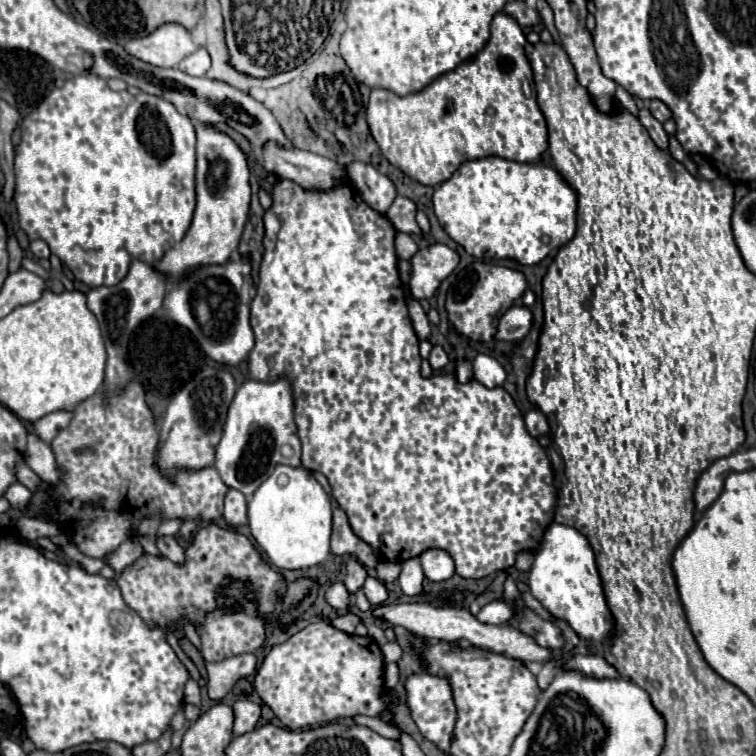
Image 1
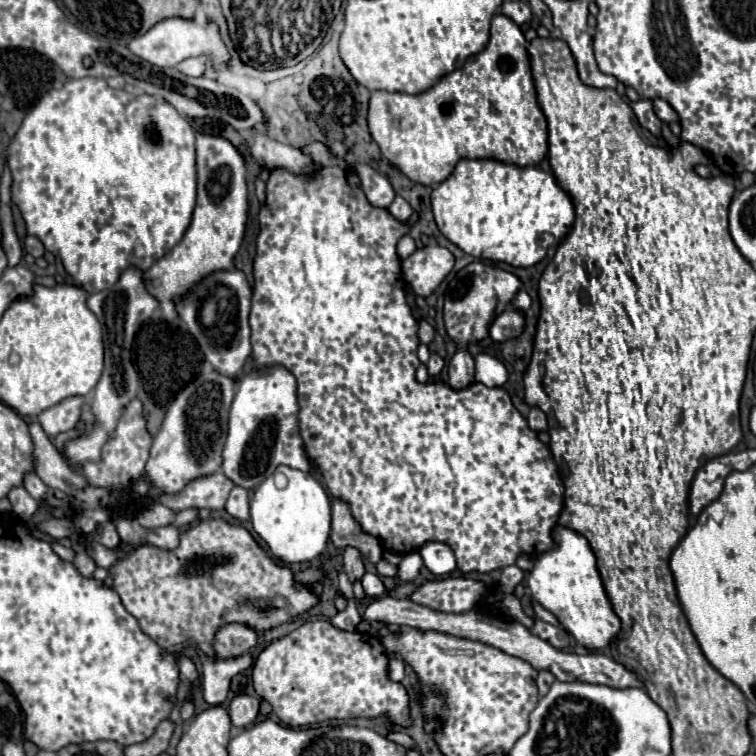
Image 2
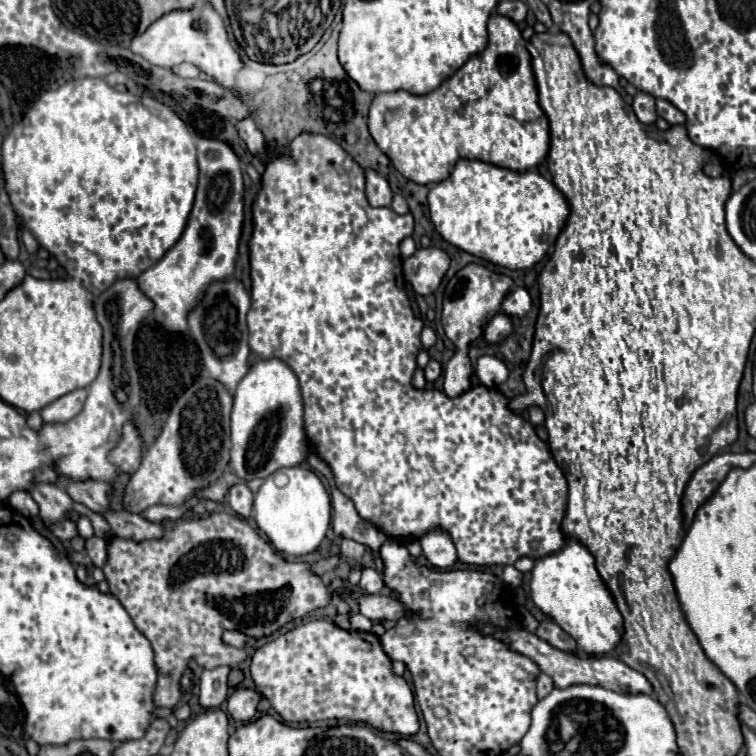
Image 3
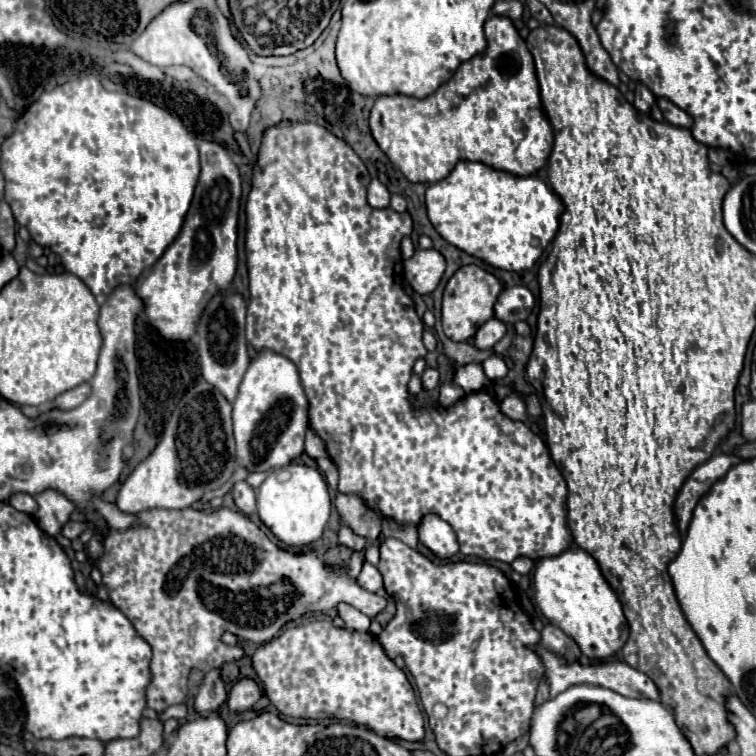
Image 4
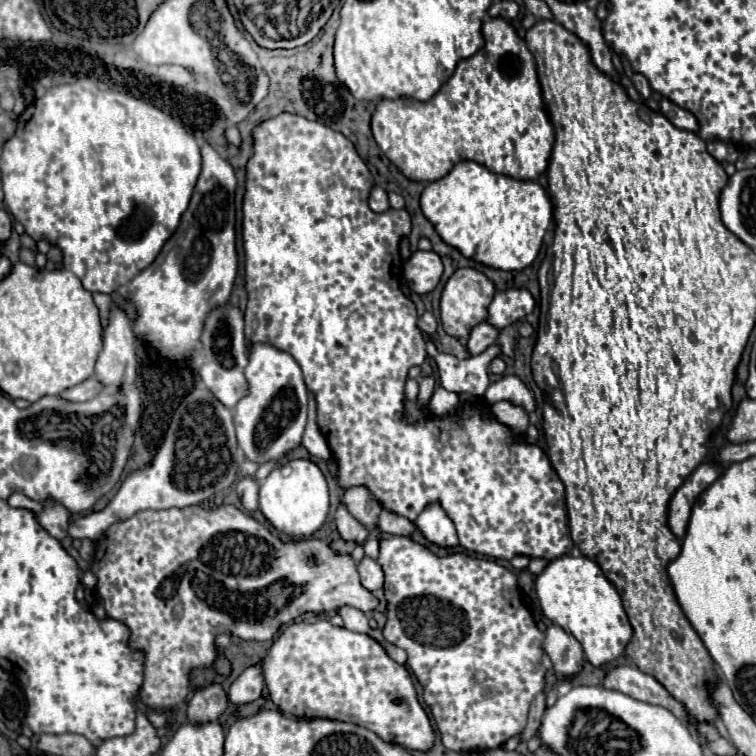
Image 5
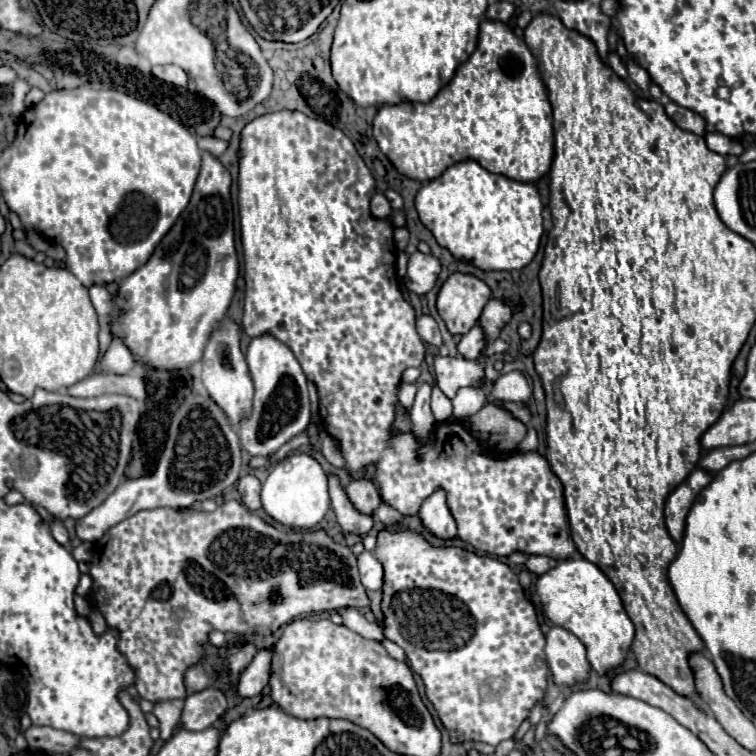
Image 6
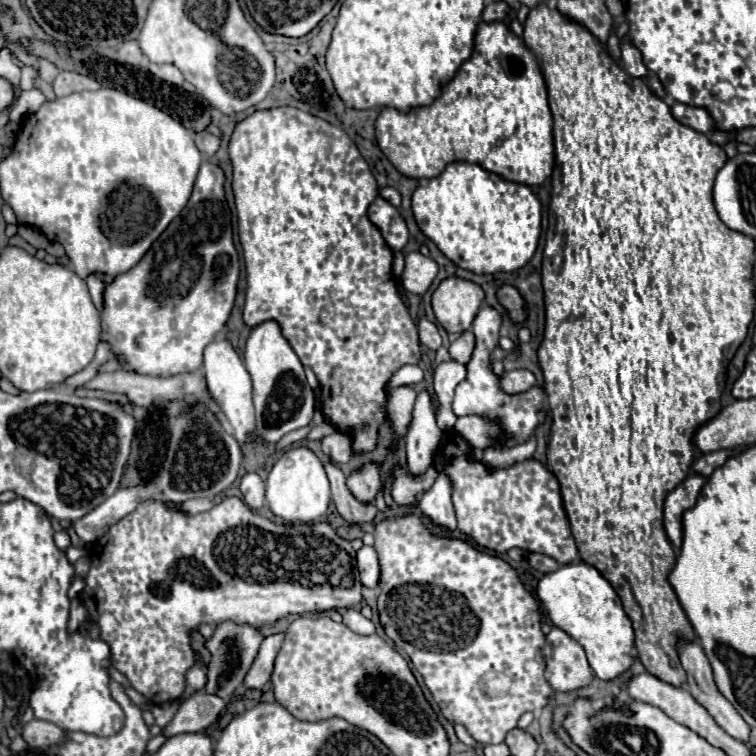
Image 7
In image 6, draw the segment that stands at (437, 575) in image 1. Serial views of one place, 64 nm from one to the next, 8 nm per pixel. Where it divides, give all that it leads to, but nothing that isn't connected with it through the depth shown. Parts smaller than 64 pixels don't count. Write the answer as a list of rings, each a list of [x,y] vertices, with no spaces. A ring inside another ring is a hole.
[[[438,488],[434,494],[430,494],[422,502],[420,518],[434,536],[438,536],[438,538],[454,538],[456,536],[456,522],[446,504],[446,492],[442,488]]]

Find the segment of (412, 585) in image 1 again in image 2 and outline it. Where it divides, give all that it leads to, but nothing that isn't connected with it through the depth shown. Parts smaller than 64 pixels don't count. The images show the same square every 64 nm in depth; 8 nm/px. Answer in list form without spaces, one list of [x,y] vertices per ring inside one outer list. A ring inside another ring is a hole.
[[[418,552],[407,554],[398,567],[398,578],[403,584],[414,581],[420,574],[423,560]]]

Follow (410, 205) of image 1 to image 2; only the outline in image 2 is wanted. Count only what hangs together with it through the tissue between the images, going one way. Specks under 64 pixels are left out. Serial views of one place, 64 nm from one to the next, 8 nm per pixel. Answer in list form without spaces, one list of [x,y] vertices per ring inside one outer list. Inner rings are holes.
[[[396,196],[388,210],[390,210],[390,214],[392,214],[394,218],[398,218],[398,220],[402,220],[402,222],[412,216],[412,208],[410,208],[410,204],[408,204],[402,196]]]

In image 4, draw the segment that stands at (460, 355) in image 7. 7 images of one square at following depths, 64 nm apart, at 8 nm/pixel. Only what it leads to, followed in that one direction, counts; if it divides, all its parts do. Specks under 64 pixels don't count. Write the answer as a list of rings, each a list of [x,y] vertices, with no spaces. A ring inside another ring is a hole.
[[[492,318],[492,320],[484,322],[484,324],[476,330],[476,334],[474,334],[474,346],[476,346],[478,350],[488,350],[488,348],[492,348],[504,334],[506,334],[504,322],[496,322],[496,318]]]

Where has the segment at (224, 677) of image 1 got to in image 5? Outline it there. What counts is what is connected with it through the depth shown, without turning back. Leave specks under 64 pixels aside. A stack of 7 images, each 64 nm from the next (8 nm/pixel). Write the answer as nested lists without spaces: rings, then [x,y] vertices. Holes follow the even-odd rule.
[[[210,684],[194,692],[194,696],[188,702],[186,718],[192,724],[216,722],[218,716],[226,710],[226,706],[228,706],[228,696],[224,688],[220,684]]]

